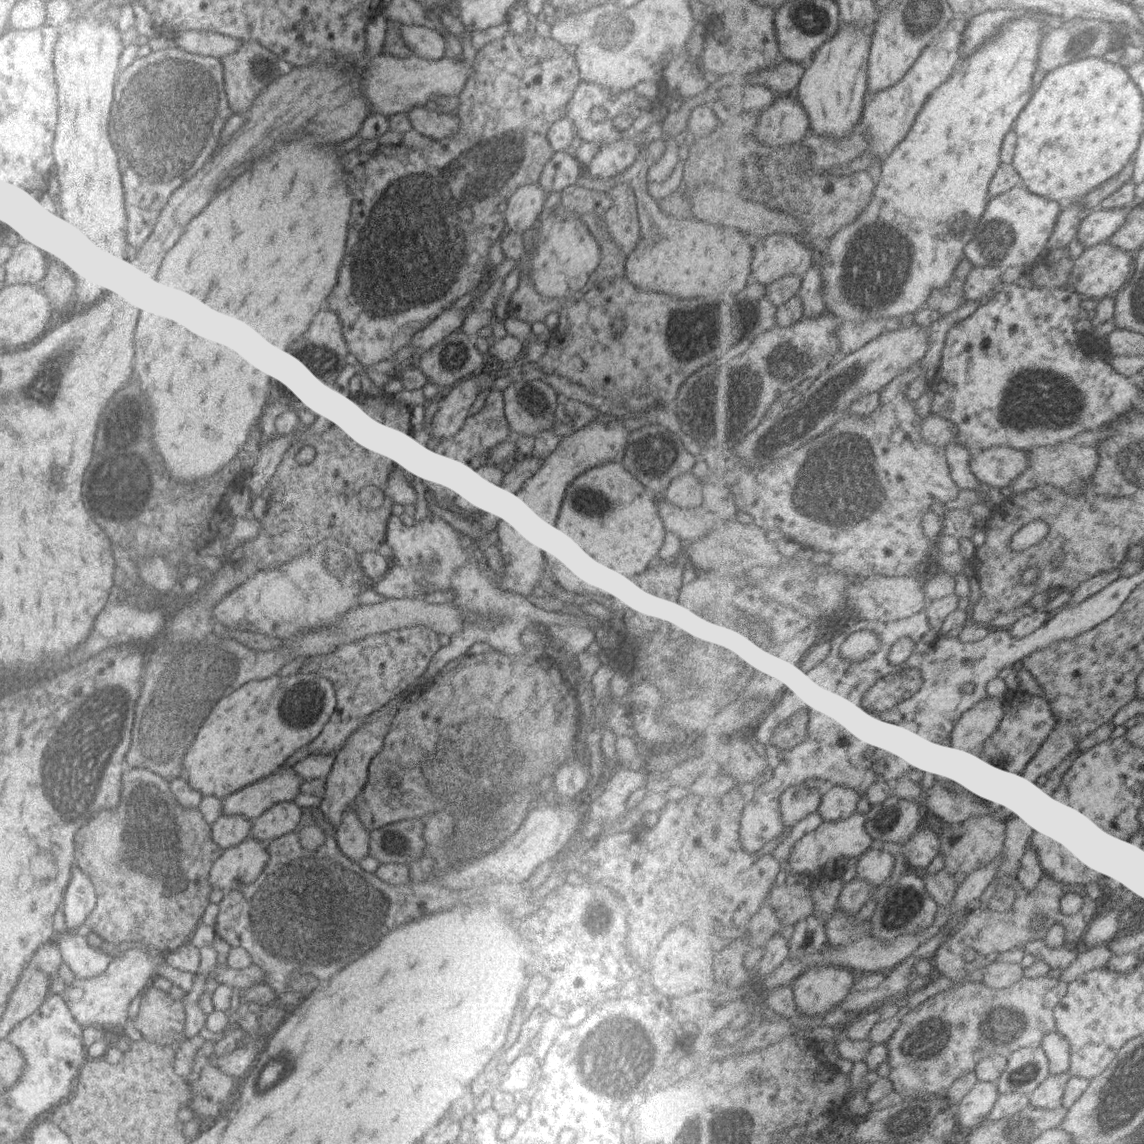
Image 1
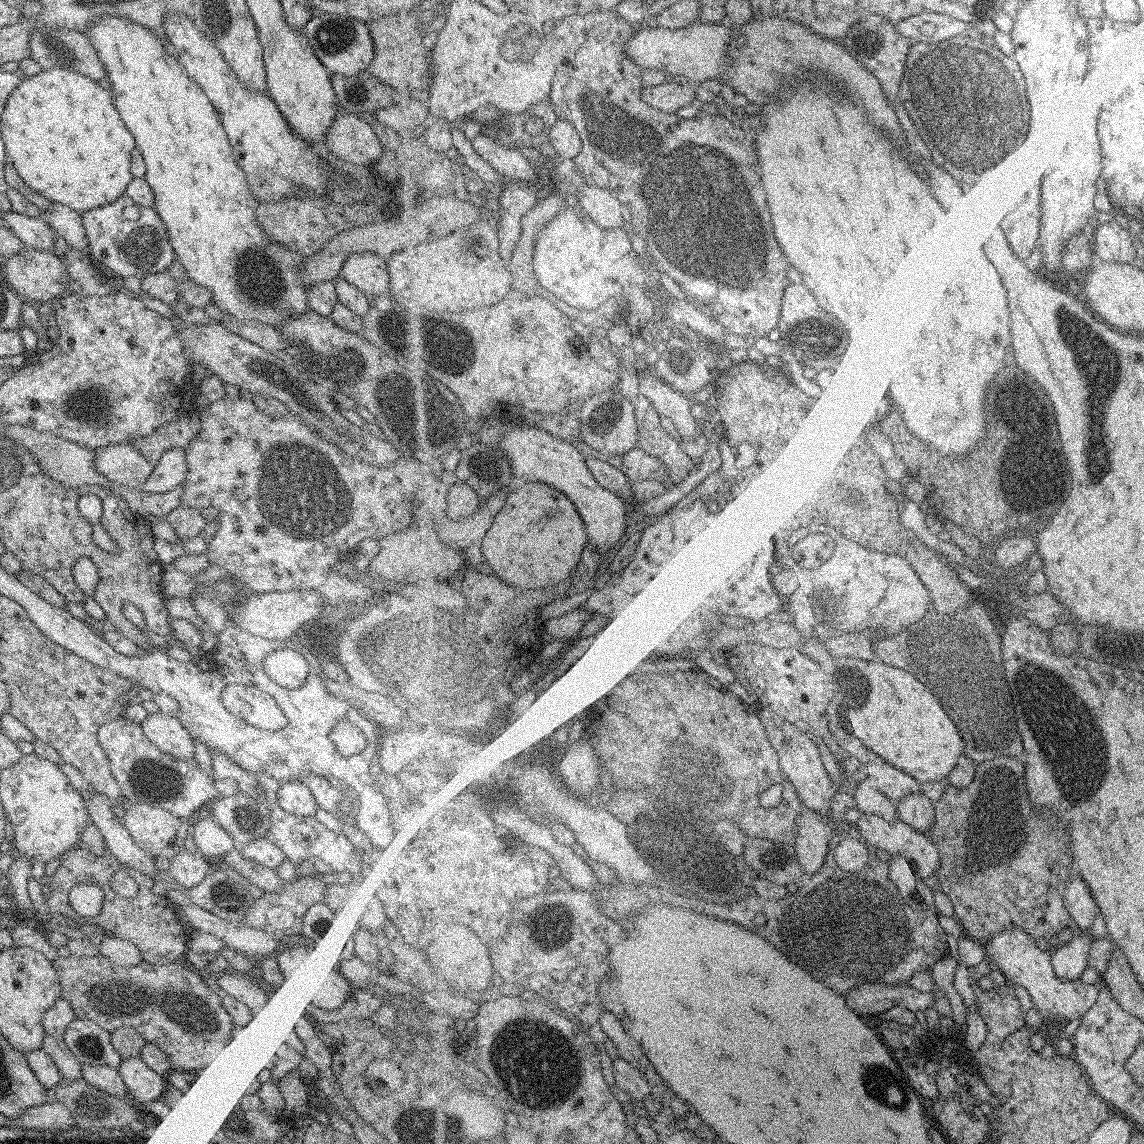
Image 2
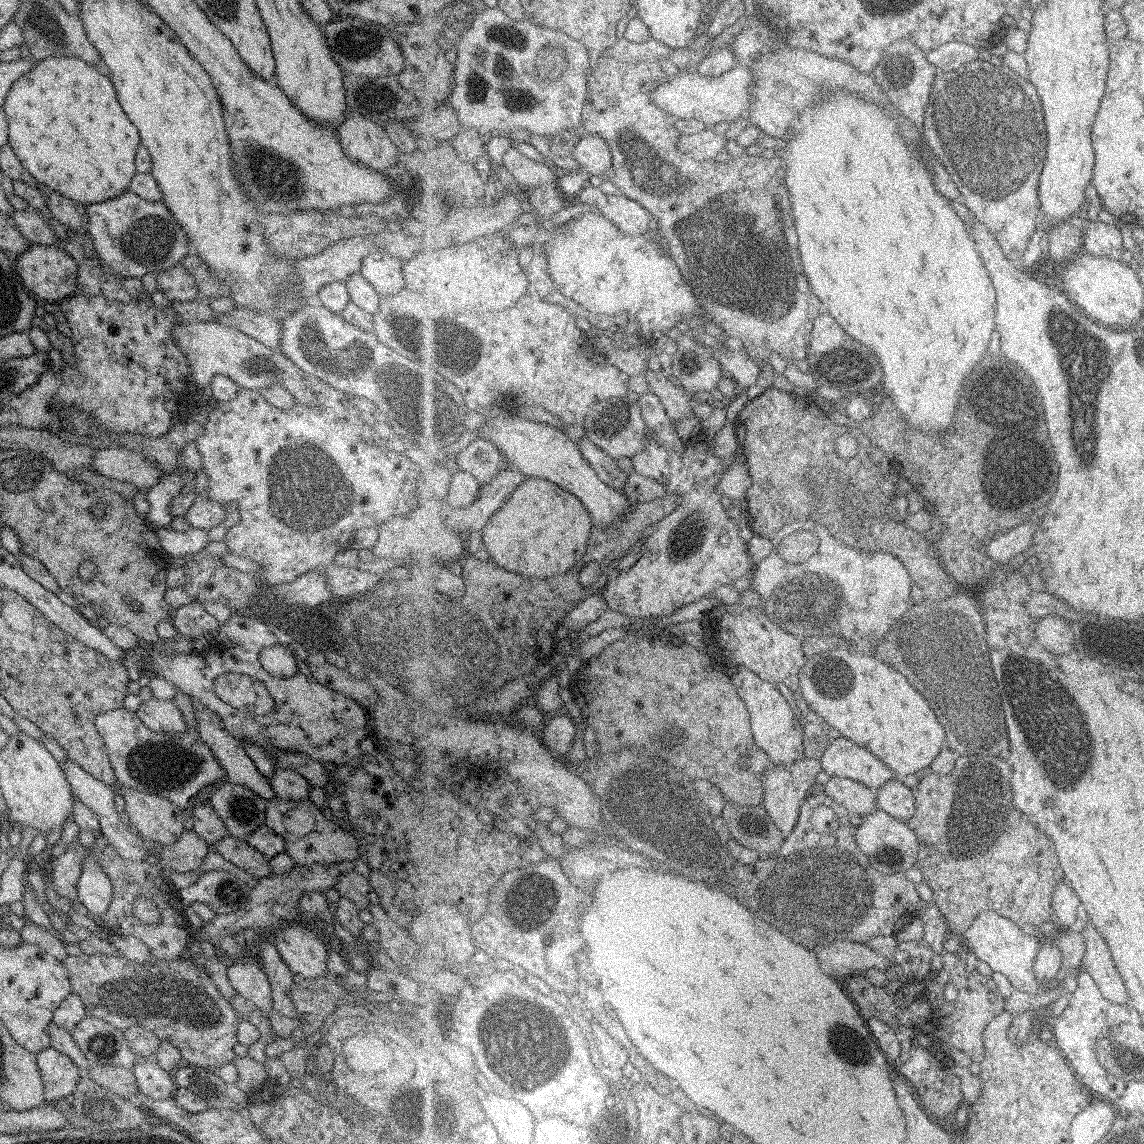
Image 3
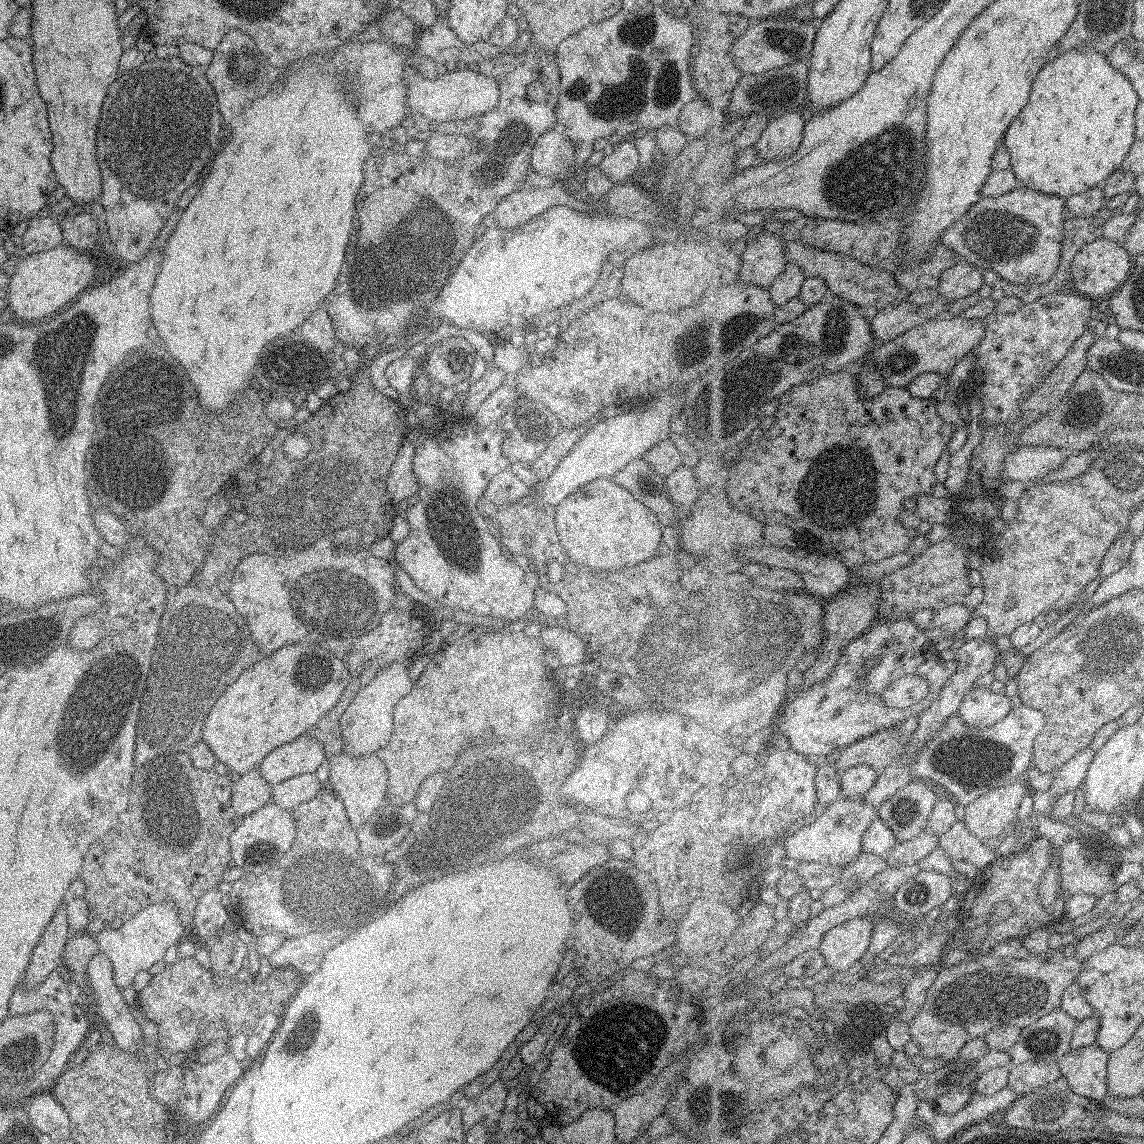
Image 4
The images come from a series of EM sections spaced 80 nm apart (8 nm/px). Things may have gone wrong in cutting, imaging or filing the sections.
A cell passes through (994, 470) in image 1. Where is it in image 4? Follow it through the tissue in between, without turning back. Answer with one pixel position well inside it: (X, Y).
(1027, 464)

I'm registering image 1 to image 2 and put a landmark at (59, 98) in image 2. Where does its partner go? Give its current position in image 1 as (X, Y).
(1086, 83)

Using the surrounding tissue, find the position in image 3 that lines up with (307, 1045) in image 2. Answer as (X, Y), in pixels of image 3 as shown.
(291, 1021)

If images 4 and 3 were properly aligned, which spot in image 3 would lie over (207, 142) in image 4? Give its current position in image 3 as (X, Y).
(936, 142)

